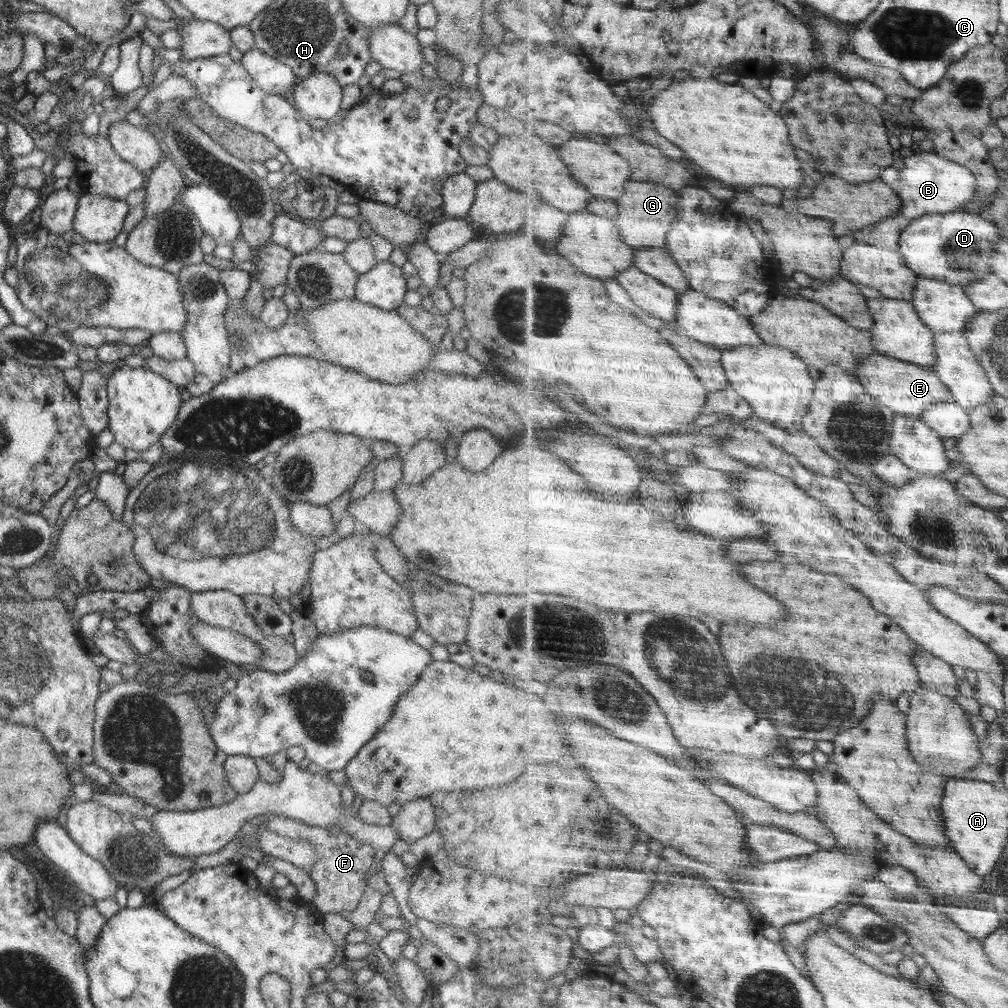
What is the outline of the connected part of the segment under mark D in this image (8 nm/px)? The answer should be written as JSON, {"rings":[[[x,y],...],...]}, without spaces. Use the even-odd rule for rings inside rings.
{"rings":[[[960,208],[953,213],[928,214],[912,221],[902,232],[899,252],[906,257],[908,266],[922,277],[972,286],[986,276],[998,275],[994,258],[998,258],[998,242],[1002,238],[998,223],[984,218],[982,213]]]}

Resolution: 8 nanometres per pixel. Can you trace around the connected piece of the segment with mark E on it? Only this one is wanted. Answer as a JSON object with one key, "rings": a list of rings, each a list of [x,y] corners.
{"rings":[[[884,354],[865,357],[863,364],[852,374],[860,378],[869,388],[869,394],[880,403],[892,407],[900,415],[918,415],[926,413],[934,404],[940,402],[956,402],[953,392],[945,380],[941,378],[932,366],[923,366],[899,360]]]}

